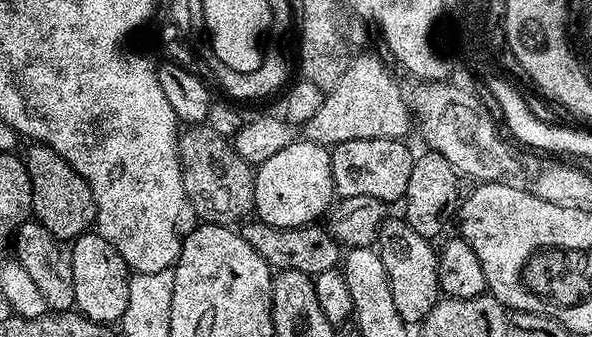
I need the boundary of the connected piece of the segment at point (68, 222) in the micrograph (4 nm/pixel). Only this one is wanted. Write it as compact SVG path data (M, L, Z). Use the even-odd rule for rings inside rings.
M32 143L30 147L31 149L25 152L25 163L29 170L29 182L33 190L31 211L34 219L38 220L41 226L45 226L45 230L52 232L57 239L68 242L74 241L75 237L82 236L95 223L95 199L93 194L89 190L85 178L81 178L81 174L61 154L54 152L48 144Z

